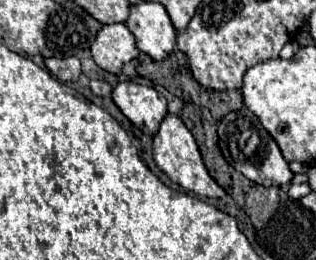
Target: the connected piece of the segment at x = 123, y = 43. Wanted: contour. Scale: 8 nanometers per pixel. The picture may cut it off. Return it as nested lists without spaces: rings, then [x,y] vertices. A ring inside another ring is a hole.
[[[115,23],[105,25],[99,31],[95,43],[91,45],[91,55],[101,69],[119,75],[127,61],[139,57],[139,49],[135,47],[135,39],[127,35],[127,25]]]

